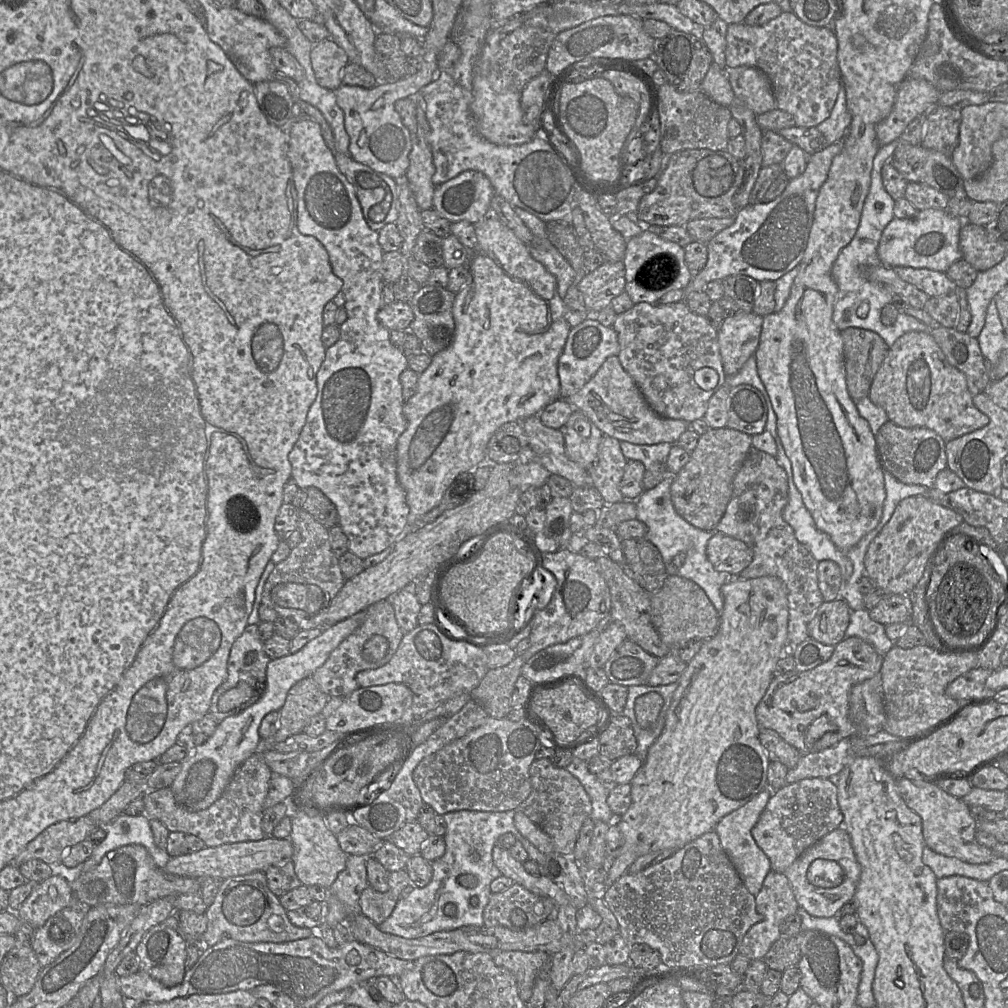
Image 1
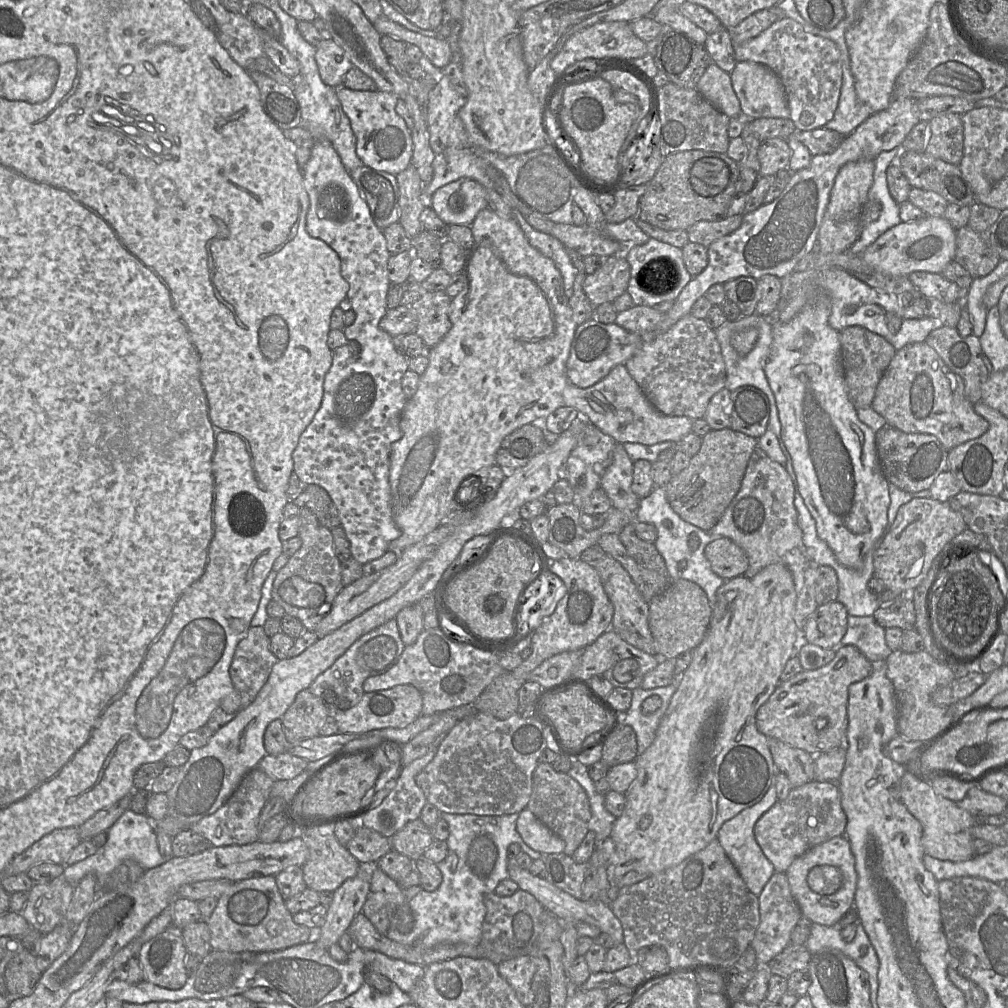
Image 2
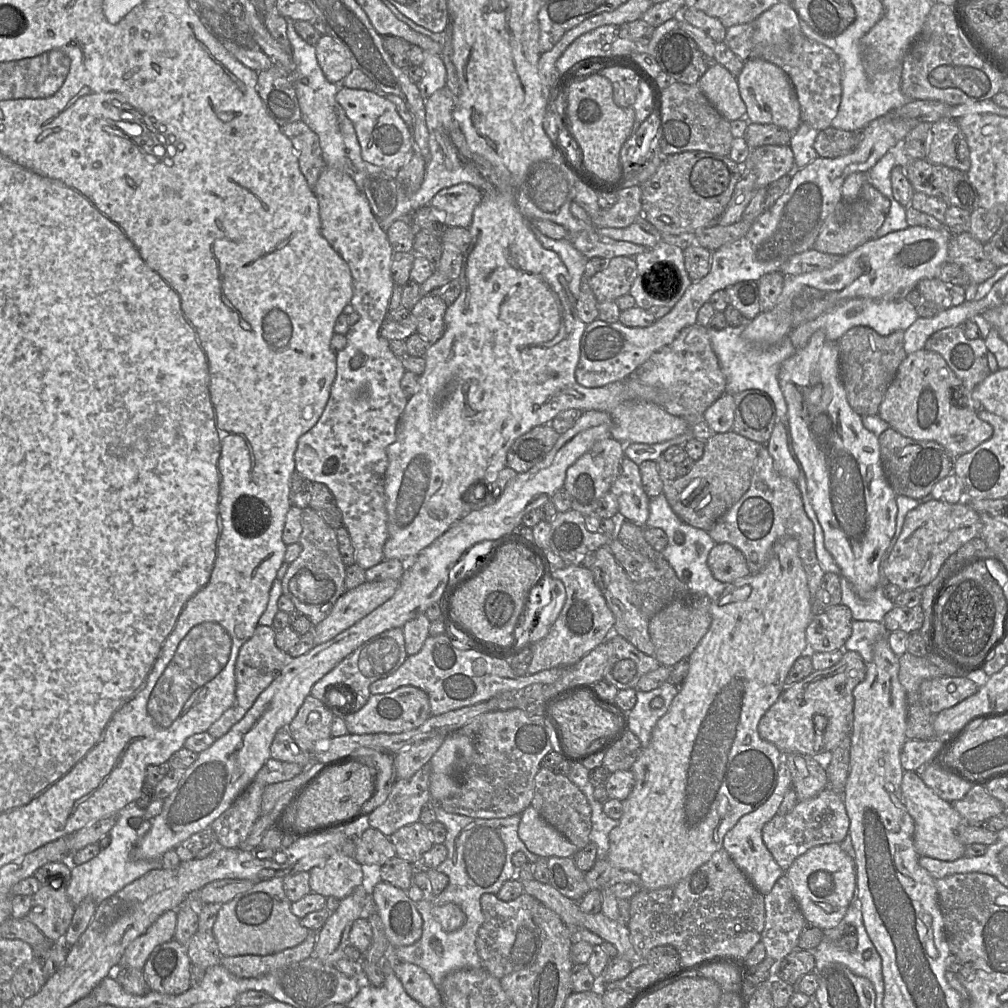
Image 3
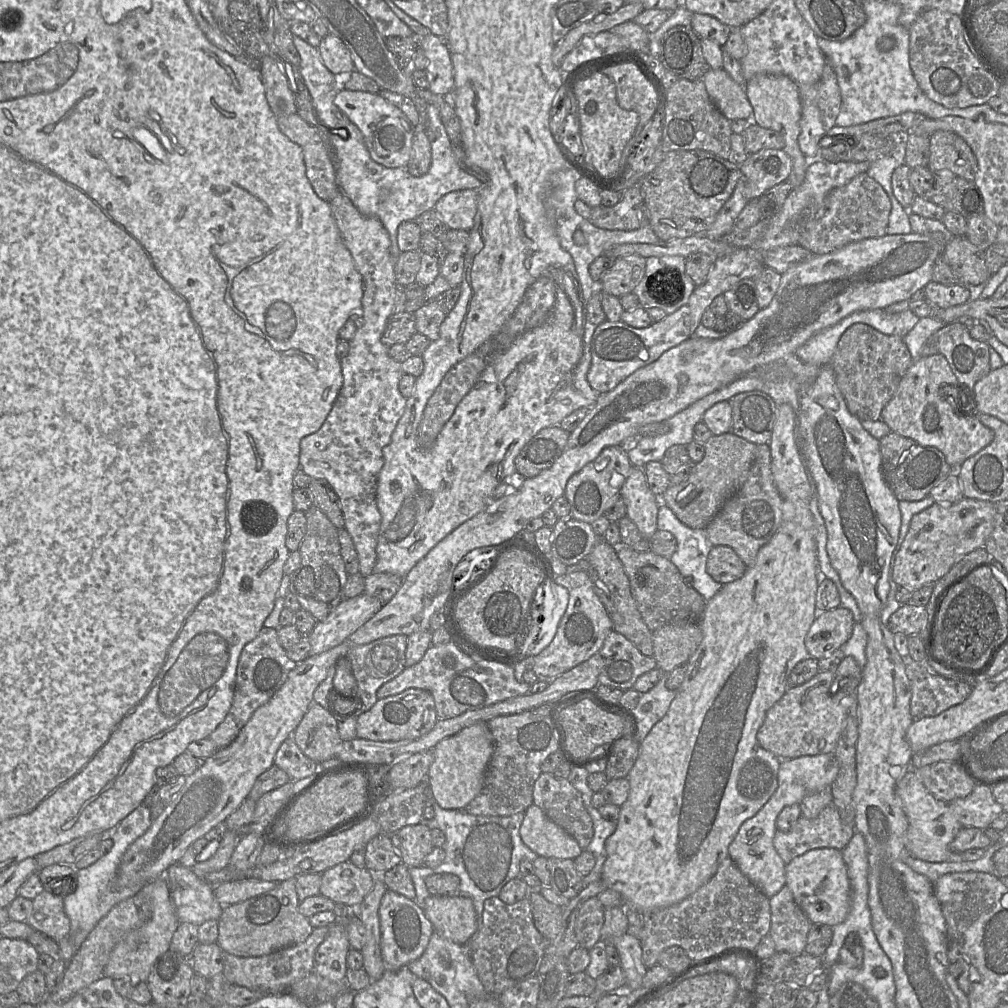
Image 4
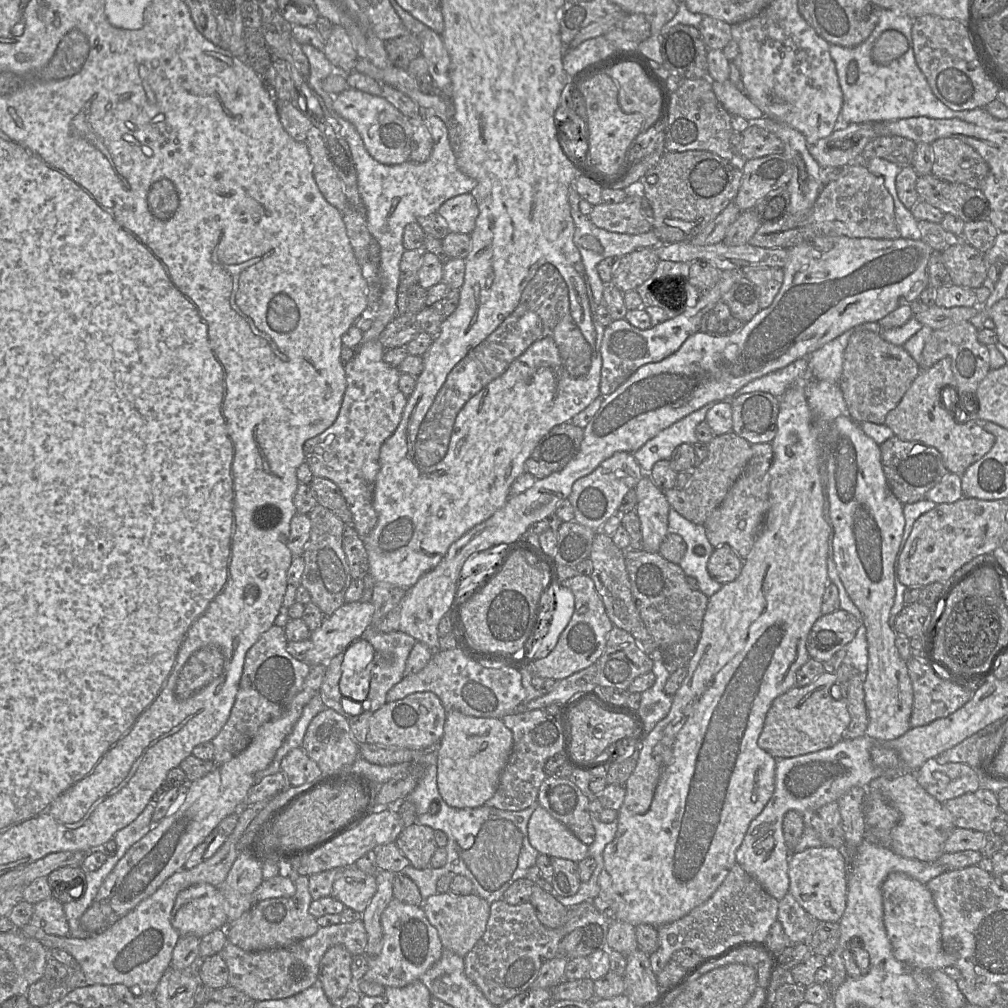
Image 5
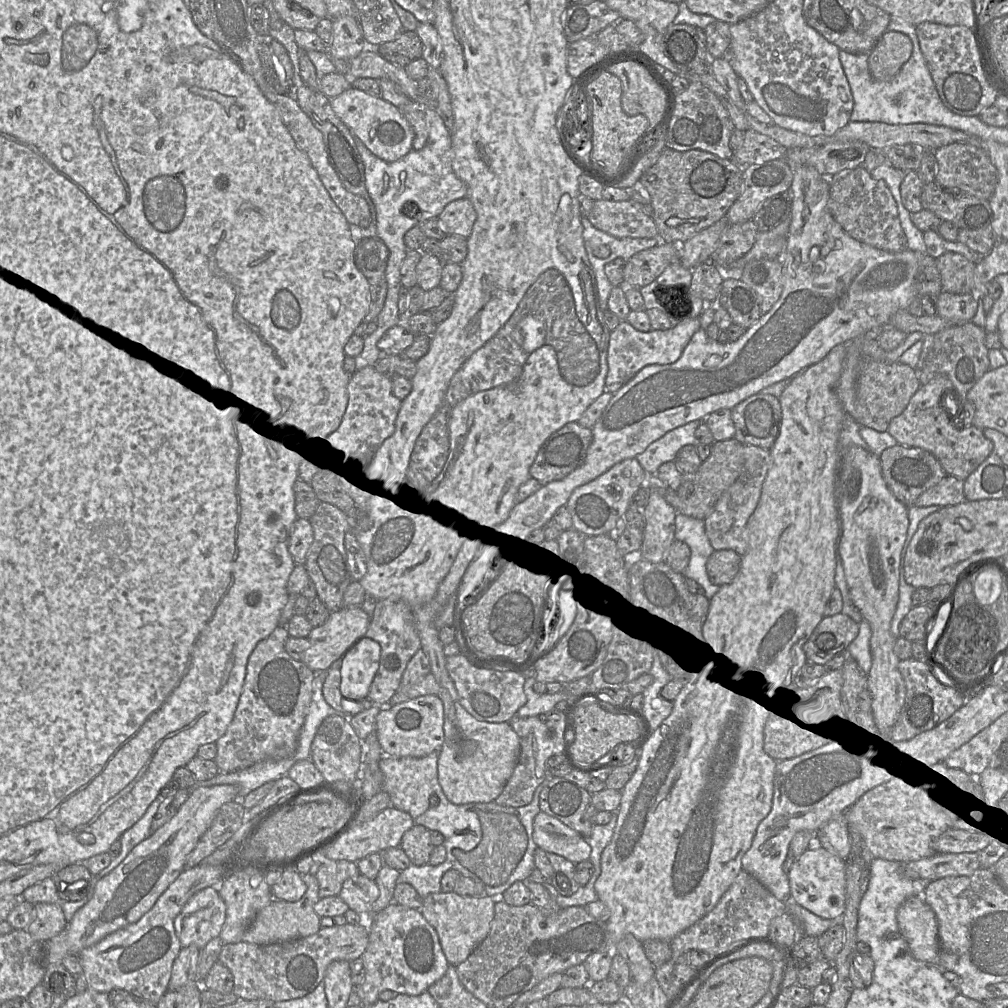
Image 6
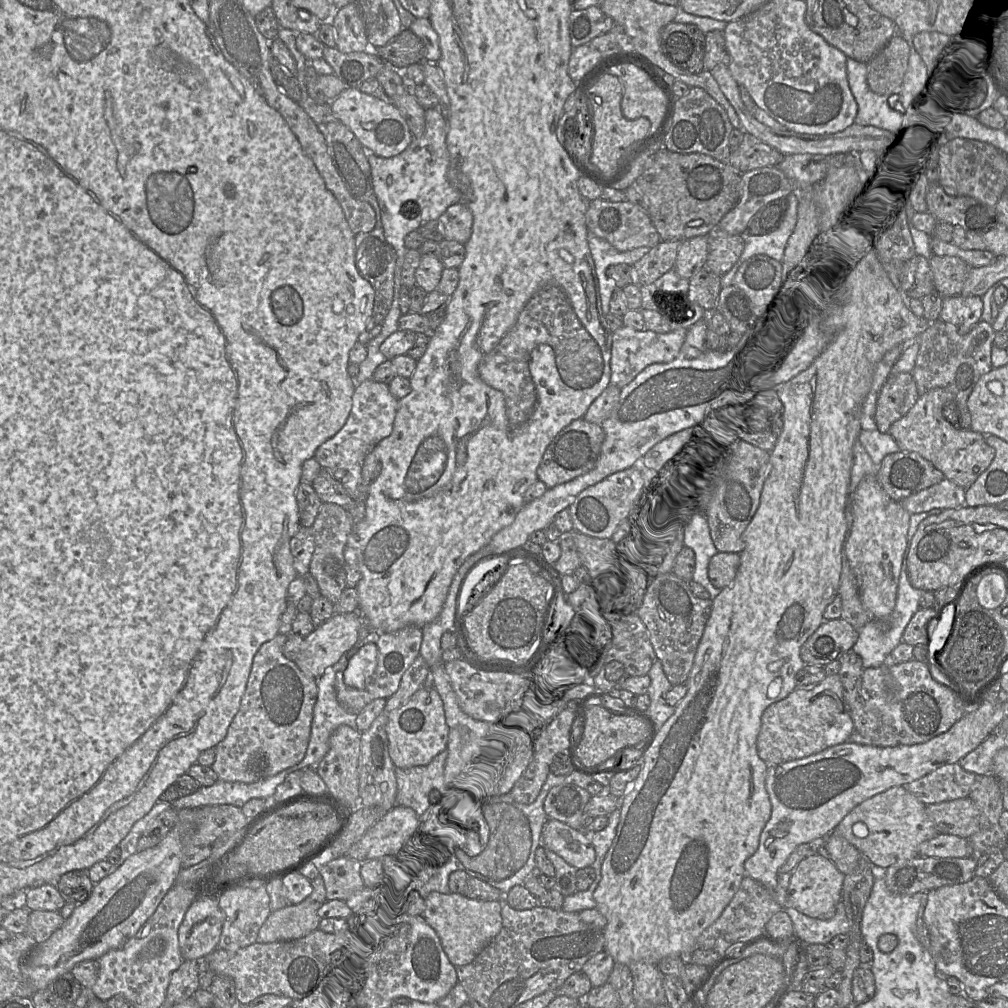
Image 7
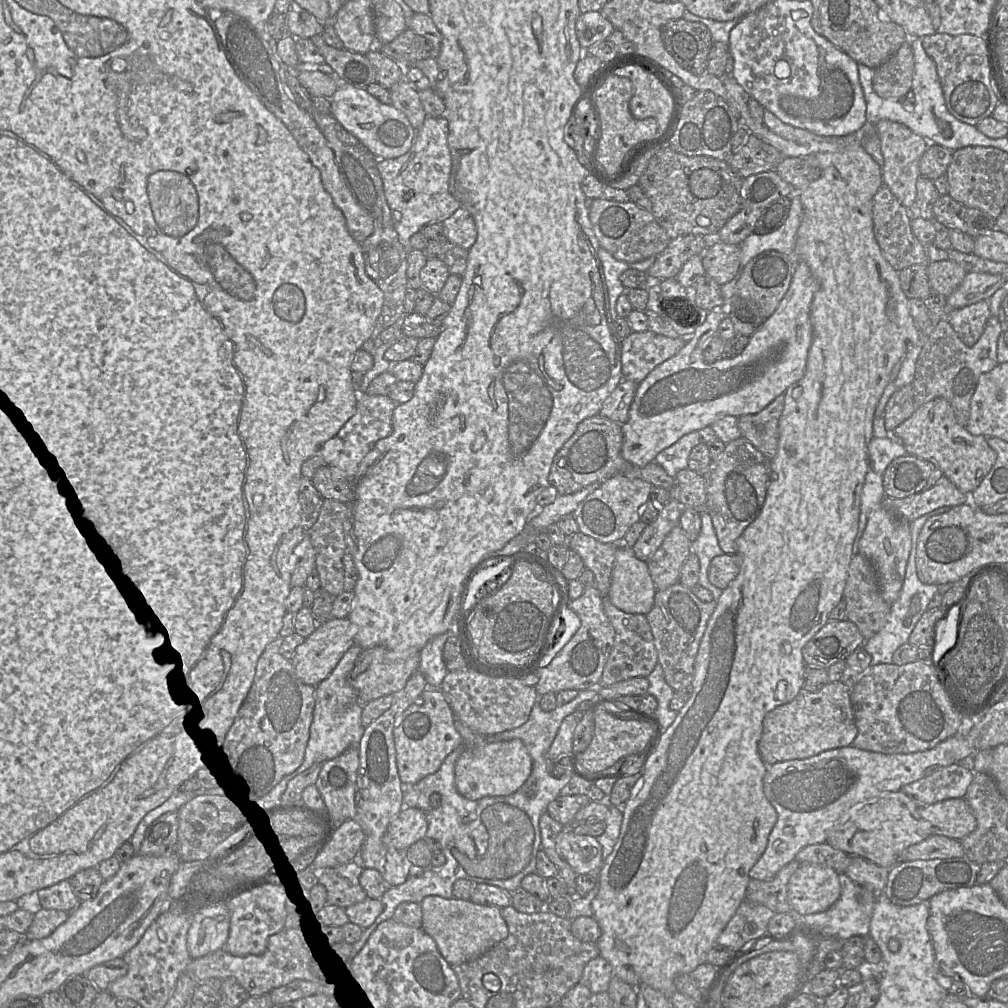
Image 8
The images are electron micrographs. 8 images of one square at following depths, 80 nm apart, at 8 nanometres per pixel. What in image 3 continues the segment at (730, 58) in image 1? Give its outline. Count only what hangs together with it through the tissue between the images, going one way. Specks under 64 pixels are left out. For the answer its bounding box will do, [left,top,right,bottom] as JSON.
[751,34,841,131]

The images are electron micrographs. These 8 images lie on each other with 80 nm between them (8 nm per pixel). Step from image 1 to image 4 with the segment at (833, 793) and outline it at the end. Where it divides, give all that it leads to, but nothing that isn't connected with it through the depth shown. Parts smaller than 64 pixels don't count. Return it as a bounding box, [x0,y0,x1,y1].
[773,804,854,865]

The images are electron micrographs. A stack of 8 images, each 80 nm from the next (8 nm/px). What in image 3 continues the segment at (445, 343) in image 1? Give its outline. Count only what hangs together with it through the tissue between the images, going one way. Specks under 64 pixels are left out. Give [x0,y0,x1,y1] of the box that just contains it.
[410,295,448,343]

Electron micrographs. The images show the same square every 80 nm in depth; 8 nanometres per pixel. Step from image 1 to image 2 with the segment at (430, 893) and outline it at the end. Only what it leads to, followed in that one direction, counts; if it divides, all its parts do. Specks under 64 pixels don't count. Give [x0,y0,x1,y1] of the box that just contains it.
[386,812,544,949]

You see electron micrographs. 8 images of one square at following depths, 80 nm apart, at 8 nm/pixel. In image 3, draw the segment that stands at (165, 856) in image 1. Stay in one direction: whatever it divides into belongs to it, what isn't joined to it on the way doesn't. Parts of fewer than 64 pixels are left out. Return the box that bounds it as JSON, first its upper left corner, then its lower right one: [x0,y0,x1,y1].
[66,804,161,907]

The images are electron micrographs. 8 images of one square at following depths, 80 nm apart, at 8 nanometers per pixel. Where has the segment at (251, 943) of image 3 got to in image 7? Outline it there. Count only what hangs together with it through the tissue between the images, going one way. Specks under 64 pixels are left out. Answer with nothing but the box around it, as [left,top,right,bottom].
[257,877,327,943]

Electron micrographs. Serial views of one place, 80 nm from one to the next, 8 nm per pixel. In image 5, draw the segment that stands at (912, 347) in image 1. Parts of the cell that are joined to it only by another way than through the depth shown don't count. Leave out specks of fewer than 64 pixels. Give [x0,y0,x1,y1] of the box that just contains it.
[884,358,995,475]

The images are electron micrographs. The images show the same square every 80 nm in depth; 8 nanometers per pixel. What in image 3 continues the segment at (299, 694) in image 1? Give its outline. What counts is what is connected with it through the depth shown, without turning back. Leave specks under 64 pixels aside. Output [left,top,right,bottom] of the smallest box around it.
[286,695,333,753]

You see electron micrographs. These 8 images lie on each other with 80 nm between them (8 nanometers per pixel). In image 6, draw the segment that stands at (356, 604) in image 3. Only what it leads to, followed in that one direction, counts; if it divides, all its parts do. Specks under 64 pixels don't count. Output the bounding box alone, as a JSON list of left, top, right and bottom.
[302,606,370,672]

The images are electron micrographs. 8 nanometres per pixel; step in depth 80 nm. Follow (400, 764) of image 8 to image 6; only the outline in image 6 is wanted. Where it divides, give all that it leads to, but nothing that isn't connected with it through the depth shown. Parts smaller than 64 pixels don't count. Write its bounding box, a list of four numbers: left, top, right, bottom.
[374,695,444,758]

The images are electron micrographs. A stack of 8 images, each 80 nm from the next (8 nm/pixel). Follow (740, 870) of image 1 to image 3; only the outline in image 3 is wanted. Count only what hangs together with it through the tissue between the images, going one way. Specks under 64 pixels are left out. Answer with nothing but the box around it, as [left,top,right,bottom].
[723,764,792,895]

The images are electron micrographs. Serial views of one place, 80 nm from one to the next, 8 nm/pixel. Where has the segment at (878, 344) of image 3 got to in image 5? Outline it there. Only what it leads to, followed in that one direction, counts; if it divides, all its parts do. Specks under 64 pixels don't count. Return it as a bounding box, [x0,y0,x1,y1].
[838,331,919,424]

